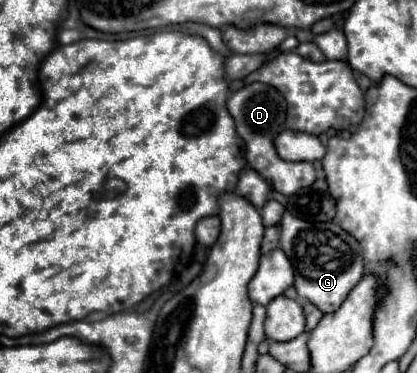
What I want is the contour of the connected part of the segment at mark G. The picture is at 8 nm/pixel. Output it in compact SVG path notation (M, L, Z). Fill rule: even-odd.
M285 213L281 219L281 249L293 261L297 295L309 299L323 313L337 311L347 299L349 291L365 275L365 265L357 239L333 221L305 223L303 219Z

